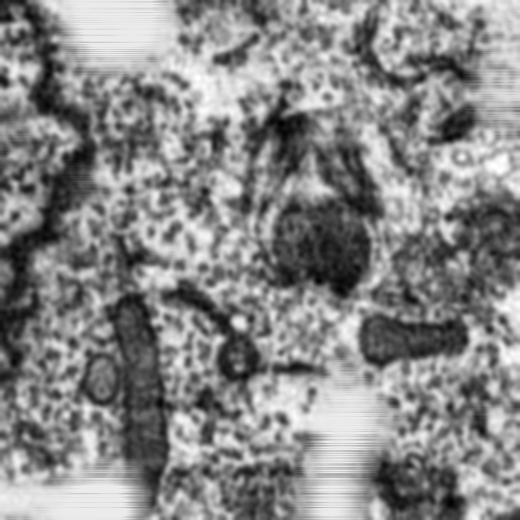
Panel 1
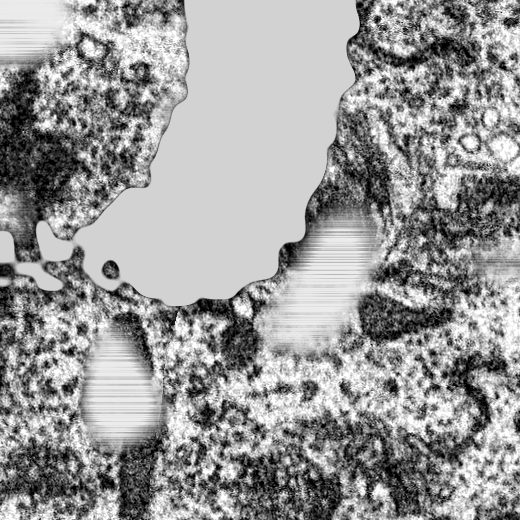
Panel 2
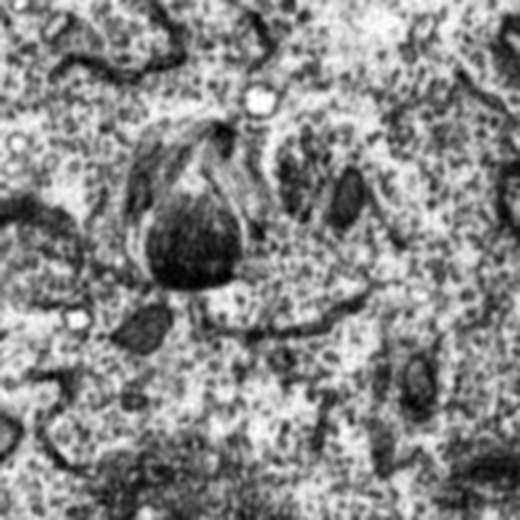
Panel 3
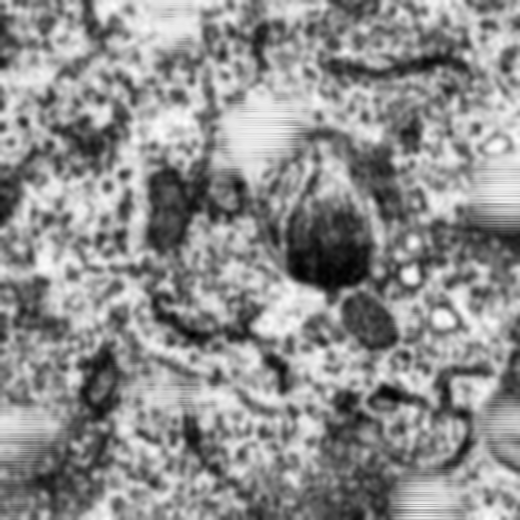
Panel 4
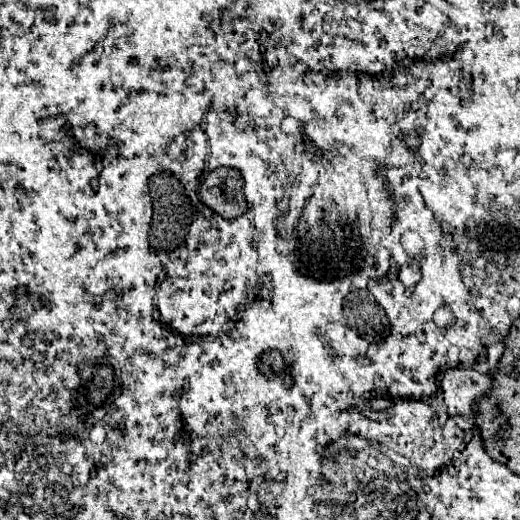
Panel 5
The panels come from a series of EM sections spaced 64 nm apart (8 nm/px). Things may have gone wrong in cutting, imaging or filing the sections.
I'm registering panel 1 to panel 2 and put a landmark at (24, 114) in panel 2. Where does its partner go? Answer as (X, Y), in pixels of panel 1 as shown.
(26, 97)

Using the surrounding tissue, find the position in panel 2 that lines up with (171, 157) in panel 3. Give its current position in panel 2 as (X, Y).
(350, 140)

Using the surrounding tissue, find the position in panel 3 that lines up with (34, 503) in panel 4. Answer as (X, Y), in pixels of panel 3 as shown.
(485, 503)

